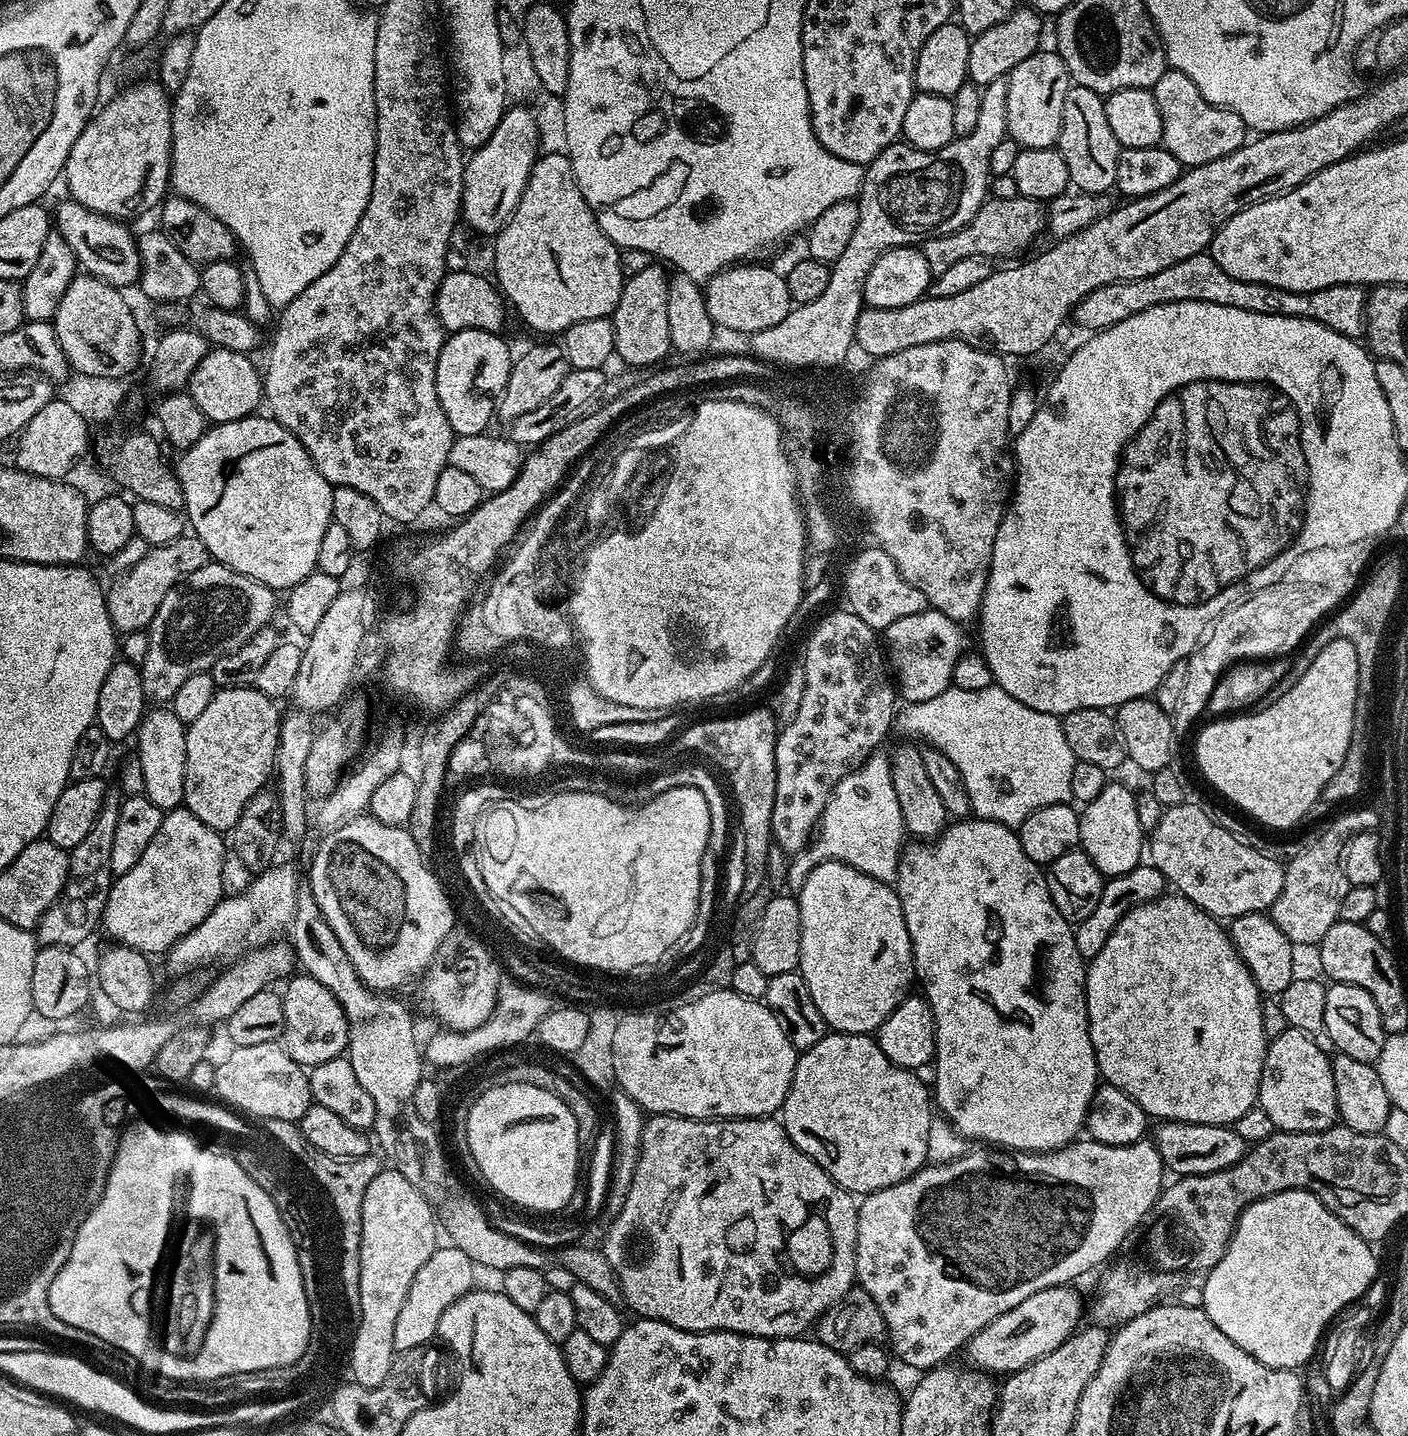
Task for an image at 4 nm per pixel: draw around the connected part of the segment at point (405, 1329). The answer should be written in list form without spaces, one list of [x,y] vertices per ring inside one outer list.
[[[440,1246],[434,1254],[430,1254],[422,1270],[414,1274],[414,1282],[410,1282],[410,1294],[406,1294],[406,1302],[402,1302],[398,1323],[394,1326],[394,1346],[397,1353],[411,1348],[423,1349],[424,1343],[436,1336],[436,1327],[442,1314],[446,1314],[446,1306],[450,1306],[450,1302],[458,1302],[462,1294],[473,1291],[475,1271],[477,1269],[472,1259],[457,1248]]]

